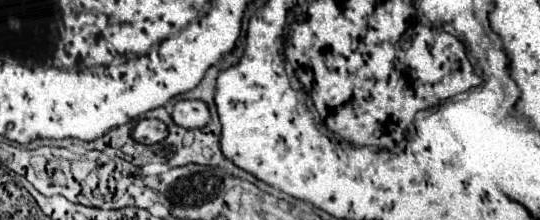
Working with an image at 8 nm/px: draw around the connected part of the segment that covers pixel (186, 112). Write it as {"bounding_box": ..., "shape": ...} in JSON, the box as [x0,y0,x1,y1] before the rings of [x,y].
{"bounding_box":[171,100,209,128],"shape":[[[181,100],[173,106],[171,118],[181,128],[203,128],[209,122],[209,108],[201,100]]]}

